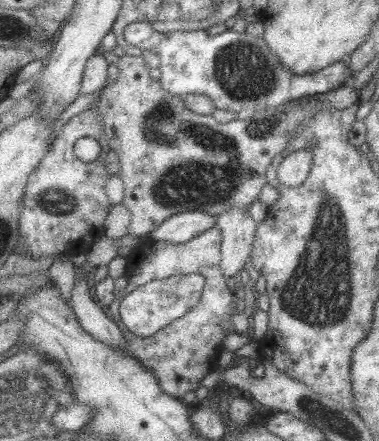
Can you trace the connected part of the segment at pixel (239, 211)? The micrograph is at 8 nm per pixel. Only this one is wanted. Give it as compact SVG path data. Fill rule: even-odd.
M231 207L216 217L216 225L221 228L223 235L219 267L226 278L237 276L241 270L245 269L245 263L252 255L254 248L257 224L251 217L248 207Z

